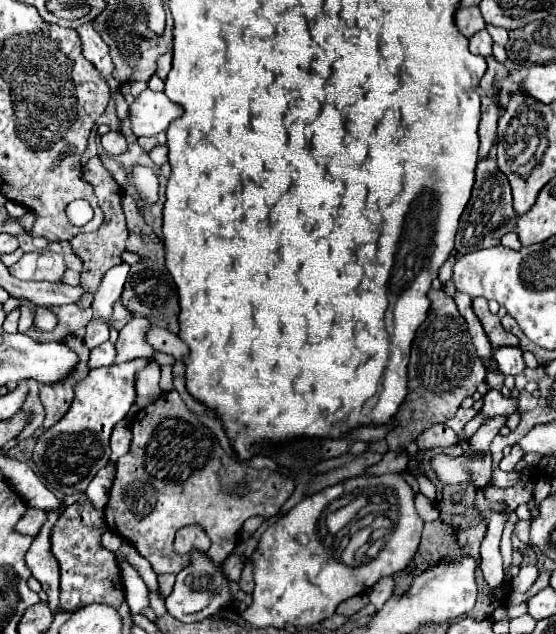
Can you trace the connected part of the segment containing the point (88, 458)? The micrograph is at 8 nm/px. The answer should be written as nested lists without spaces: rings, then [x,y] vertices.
[[[133,359],[117,365],[97,367],[77,383],[71,409],[59,423],[37,439],[33,451],[33,461],[53,489],[61,491],[63,495],[83,493],[97,471],[109,463],[111,431],[127,415],[131,403],[135,403],[135,377],[147,365],[149,359]]]

